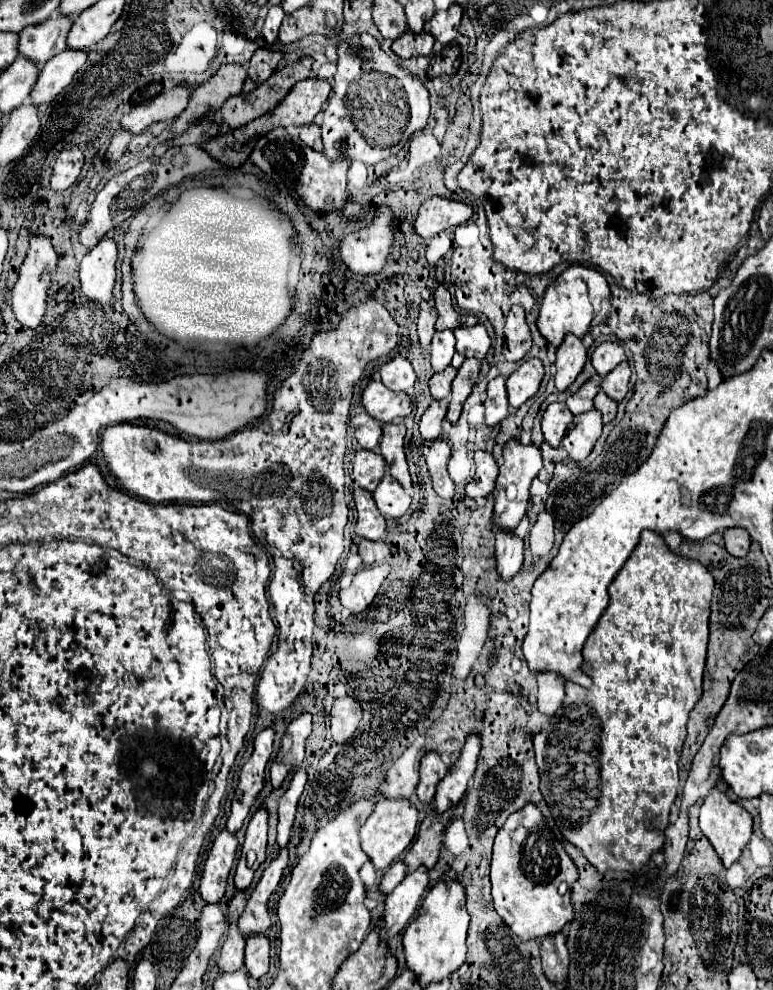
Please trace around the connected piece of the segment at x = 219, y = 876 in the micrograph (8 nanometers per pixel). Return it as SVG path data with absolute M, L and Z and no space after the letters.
M221 831L213 841L199 883L199 893L205 903L219 903L223 899L227 875L233 867L237 845L237 837L229 831Z

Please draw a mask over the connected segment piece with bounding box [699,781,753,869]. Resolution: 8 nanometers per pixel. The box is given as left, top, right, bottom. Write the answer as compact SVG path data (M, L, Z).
M719 781L719 785L715 789L709 791L709 795L705 797L703 805L701 805L701 815L699 815L699 827L703 831L703 835L709 839L709 843L713 845L713 849L717 851L717 855L721 857L721 863L725 869L729 869L743 853L743 849L747 847L751 835L753 835L753 819L751 815L737 805L735 801L731 801L727 797L727 785L723 781Z

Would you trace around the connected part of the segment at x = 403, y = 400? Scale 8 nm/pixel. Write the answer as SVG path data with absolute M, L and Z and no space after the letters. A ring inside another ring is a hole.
M371 381L363 391L363 407L377 421L389 423L405 419L411 413L413 403L407 393L395 393L383 383Z

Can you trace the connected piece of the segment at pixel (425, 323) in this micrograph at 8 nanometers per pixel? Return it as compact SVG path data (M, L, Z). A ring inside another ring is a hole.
M423 309L419 313L419 319L417 319L417 333L419 333L419 341L423 347L429 347L431 343L431 337L435 333L435 319L437 319L437 313L435 309Z

